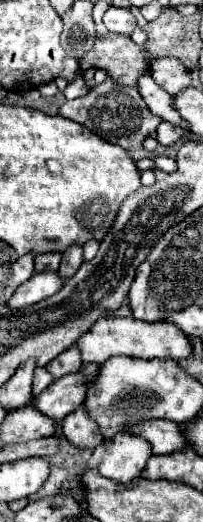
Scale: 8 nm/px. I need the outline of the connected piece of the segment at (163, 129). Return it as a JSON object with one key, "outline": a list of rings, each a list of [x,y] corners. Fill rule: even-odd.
{"outline":[[[161,122],[157,128],[157,140],[163,146],[173,146],[175,142],[179,142],[183,138],[185,130],[179,126],[171,126],[169,122]]]}

